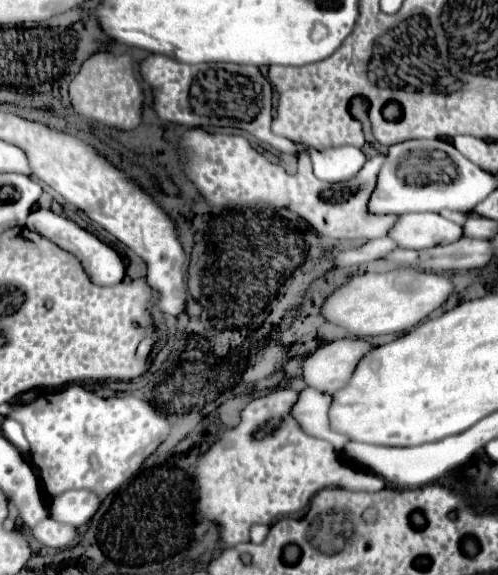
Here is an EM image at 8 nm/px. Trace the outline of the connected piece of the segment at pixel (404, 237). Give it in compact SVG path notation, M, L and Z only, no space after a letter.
M435 212L401 214L389 236L399 248L431 248L437 244L451 244L463 236L463 228Z

